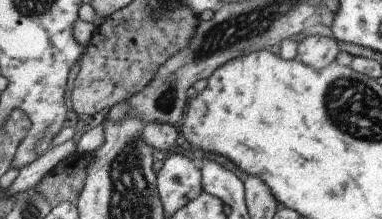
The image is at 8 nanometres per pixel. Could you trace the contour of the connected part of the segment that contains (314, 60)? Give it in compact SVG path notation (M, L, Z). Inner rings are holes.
M314 34L298 42L295 59L312 69L322 69L334 61L338 52L334 38Z

